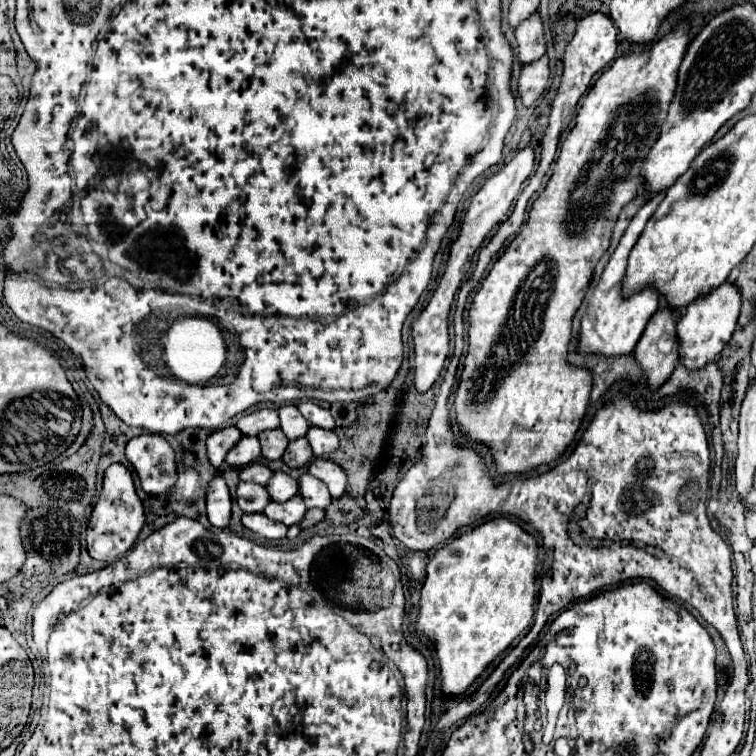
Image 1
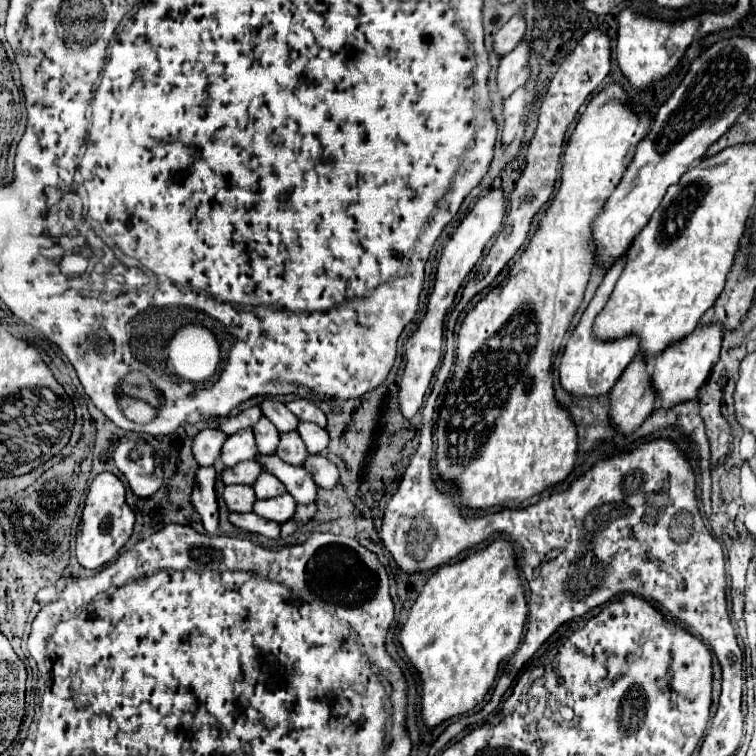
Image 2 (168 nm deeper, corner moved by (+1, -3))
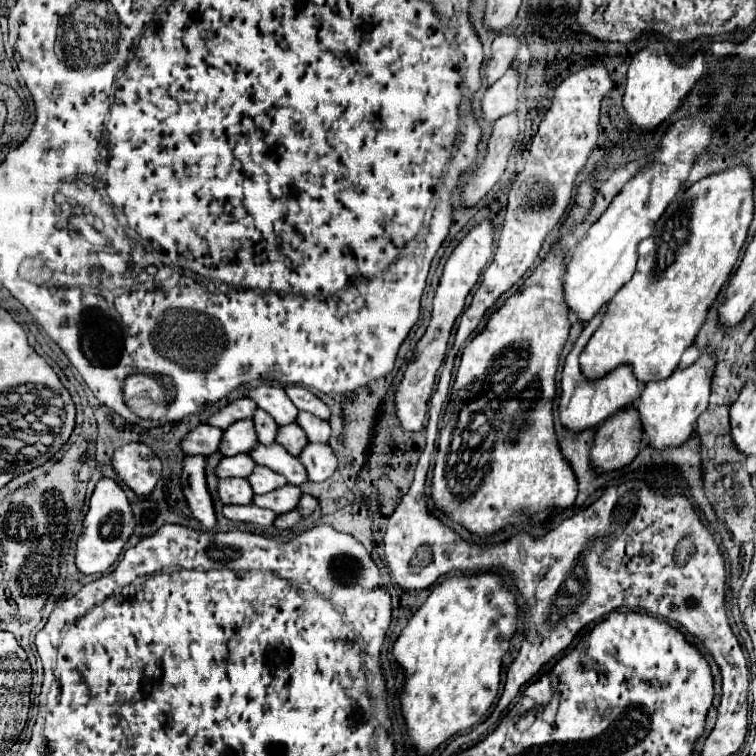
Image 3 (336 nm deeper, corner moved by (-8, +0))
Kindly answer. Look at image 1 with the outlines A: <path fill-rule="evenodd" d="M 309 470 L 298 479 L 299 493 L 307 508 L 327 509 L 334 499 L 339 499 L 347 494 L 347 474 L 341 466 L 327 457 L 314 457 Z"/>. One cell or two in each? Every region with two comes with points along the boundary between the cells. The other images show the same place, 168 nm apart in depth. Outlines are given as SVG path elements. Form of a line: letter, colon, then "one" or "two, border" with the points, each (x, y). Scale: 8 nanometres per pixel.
A: two, border (308, 471), (324, 484), (333, 499)

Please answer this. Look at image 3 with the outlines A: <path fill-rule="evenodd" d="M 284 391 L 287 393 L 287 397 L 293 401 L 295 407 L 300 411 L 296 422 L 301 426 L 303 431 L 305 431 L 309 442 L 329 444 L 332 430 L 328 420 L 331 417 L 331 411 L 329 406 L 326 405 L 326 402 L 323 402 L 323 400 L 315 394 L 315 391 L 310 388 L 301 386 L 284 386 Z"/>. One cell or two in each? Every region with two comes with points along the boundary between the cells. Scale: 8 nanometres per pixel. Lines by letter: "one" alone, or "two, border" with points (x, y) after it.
A: two, border (300, 412), (304, 410), (327, 420)

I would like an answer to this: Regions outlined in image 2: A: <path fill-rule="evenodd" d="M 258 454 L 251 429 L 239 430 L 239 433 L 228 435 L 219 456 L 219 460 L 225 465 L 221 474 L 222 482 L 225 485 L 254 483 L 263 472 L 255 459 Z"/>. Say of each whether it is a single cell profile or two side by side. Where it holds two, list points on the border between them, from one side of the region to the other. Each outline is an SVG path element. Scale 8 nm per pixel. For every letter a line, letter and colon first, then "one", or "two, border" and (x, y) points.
A: two, border (254, 459), (238, 461), (233, 465), (225, 467)

